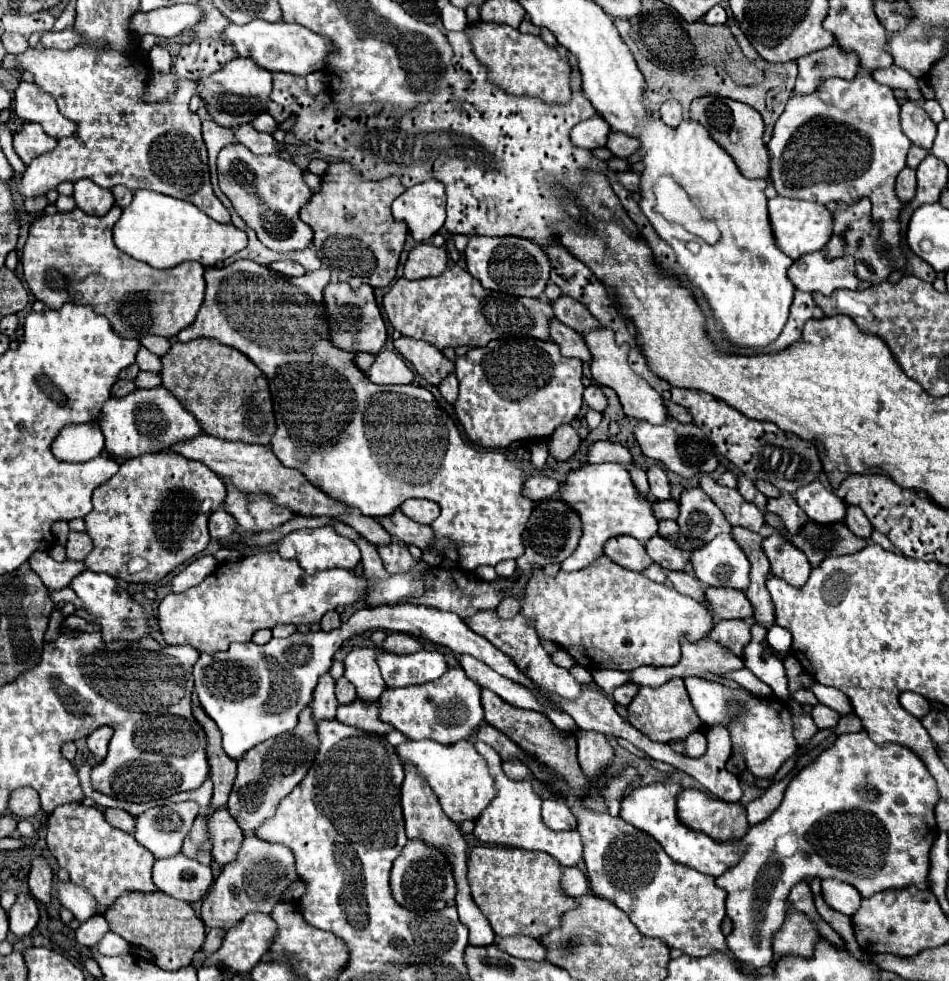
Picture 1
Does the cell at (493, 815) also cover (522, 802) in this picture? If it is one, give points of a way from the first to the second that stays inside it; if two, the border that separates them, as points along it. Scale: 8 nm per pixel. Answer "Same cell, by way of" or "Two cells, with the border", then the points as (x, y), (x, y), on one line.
Same cell, by way of (517, 794), (522, 799)

